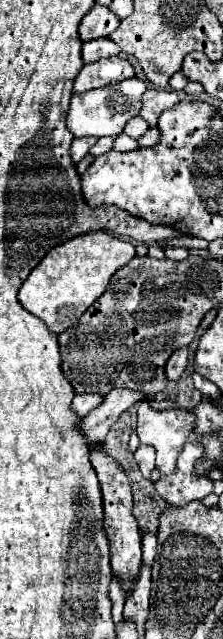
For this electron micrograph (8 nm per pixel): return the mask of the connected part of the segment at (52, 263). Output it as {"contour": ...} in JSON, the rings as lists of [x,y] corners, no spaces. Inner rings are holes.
{"contour":[[[105,232],[79,234],[59,246],[55,246],[29,274],[19,288],[19,302],[25,310],[41,318],[49,332],[61,334],[75,326],[83,312],[105,292],[111,276],[121,266],[129,264],[135,256],[135,246],[117,240]]]}

